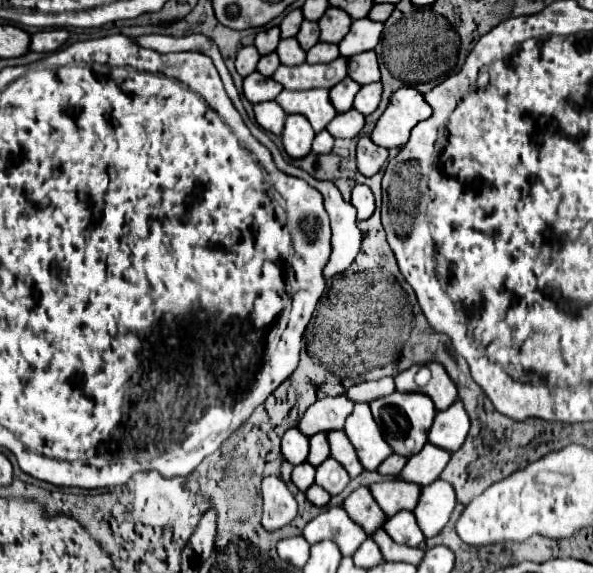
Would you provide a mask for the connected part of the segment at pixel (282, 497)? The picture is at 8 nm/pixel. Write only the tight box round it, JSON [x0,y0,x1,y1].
[261,477,297,531]

